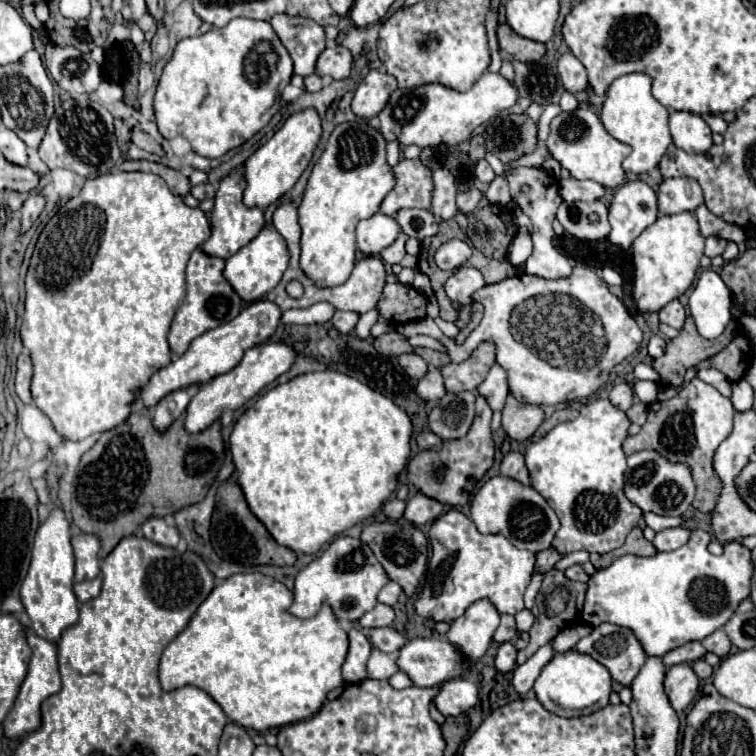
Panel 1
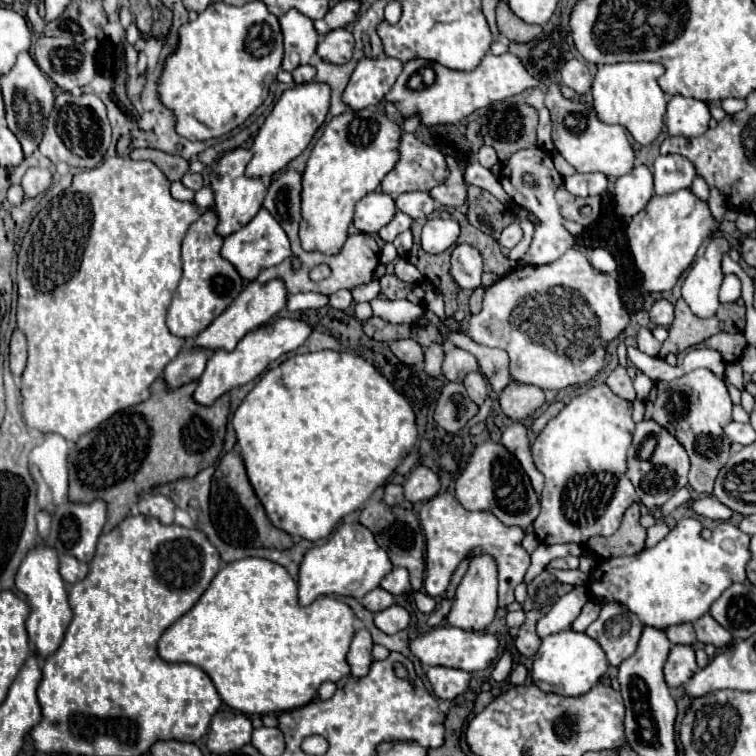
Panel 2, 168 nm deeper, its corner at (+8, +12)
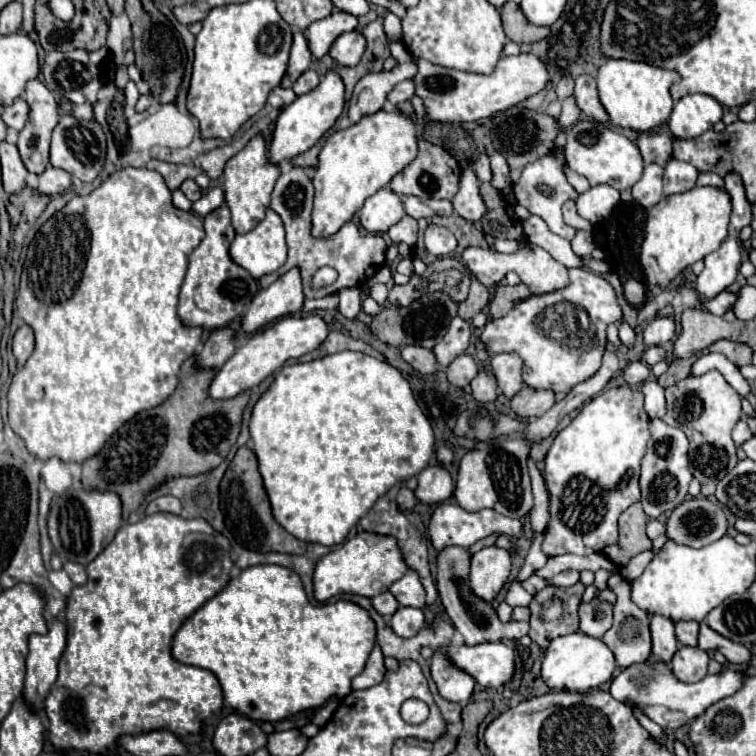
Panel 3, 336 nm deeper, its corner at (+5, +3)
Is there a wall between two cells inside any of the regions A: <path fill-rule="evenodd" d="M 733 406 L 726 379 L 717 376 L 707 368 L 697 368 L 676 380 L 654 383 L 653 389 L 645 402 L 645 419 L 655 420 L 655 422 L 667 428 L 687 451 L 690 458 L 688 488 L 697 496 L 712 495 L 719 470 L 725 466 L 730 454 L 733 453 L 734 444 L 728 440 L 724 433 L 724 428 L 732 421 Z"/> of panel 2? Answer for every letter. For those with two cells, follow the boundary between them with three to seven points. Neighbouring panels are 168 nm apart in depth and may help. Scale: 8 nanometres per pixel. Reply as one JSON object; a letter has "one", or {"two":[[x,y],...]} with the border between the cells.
{"A":"one"}

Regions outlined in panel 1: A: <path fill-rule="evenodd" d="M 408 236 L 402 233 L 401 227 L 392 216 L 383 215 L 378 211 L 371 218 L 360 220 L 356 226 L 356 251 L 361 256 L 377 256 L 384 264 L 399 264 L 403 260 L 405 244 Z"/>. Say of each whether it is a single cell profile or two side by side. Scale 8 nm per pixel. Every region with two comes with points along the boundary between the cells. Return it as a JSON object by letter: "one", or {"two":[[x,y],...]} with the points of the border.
{"A":{"two":[[401,233],[379,253],[380,256]]}}

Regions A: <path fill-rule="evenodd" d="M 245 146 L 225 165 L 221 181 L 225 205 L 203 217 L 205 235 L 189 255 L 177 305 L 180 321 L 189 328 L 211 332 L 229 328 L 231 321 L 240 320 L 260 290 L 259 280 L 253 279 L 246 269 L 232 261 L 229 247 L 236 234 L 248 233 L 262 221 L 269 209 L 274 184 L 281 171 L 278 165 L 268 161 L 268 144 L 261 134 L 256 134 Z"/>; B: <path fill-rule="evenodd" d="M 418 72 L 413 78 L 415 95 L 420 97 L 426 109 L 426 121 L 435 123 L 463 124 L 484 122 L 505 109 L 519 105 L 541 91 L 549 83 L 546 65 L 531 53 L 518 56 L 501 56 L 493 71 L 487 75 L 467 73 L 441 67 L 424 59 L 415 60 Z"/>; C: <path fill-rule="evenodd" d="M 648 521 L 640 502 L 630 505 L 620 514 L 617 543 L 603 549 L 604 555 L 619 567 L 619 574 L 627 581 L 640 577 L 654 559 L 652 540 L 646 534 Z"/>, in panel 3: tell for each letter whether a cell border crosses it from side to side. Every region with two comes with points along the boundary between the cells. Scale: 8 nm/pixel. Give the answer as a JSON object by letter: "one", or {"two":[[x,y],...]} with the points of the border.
{"A":{"two":[[225,203],[230,214],[230,223],[236,233]]},"B":"one","C":{"two":[[651,548],[638,552],[619,568]]}}

